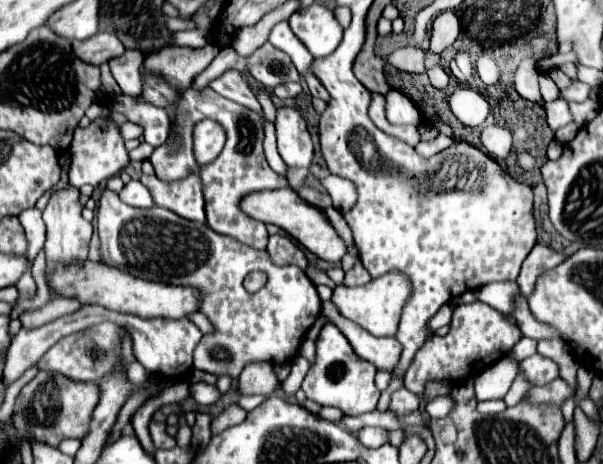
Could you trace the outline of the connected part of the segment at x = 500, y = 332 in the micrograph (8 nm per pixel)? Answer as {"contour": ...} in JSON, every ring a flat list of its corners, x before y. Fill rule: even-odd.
{"contour":[[473,301,469,305,457,305,453,311,453,319,449,325,449,333,445,337,433,335,427,345,423,345,409,371,405,373,405,387,415,393,419,399,425,397,425,385,431,381,457,385,461,381,473,379,491,365,491,361,501,359,509,349,521,339,521,331,497,309,487,303]]}

